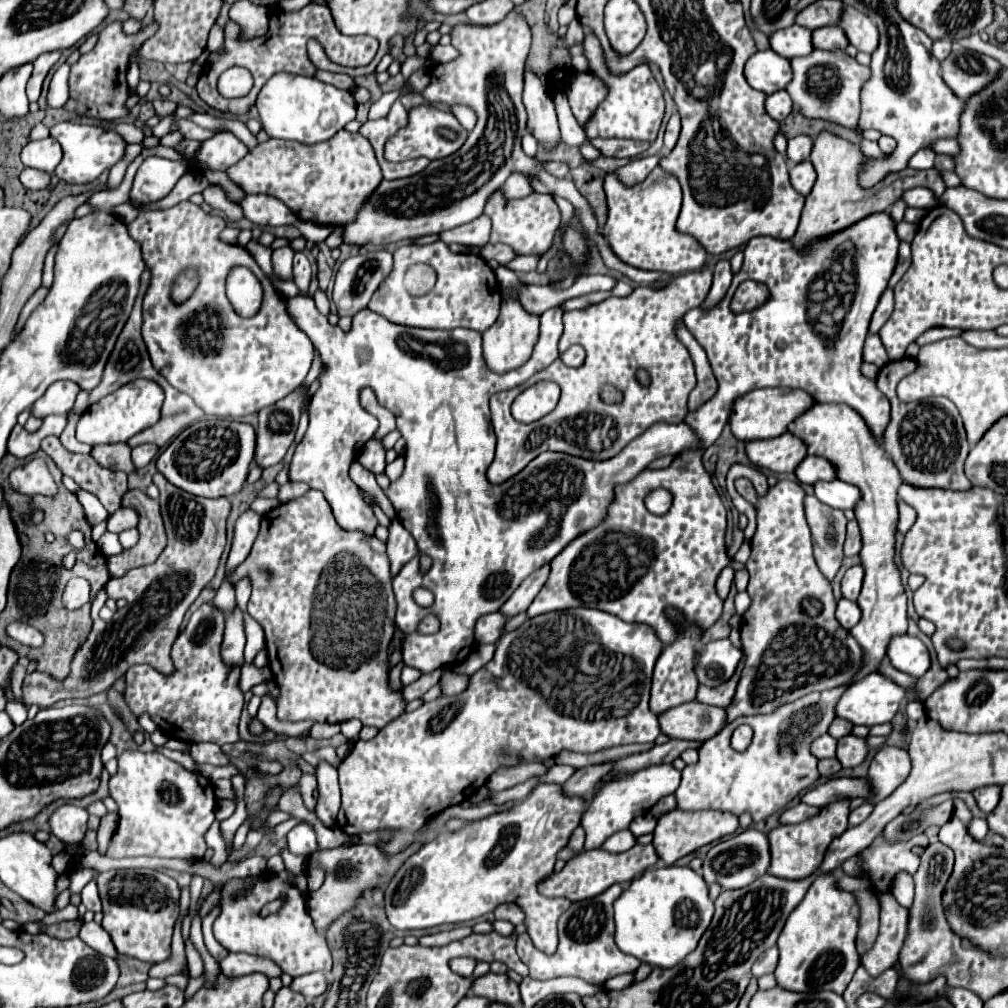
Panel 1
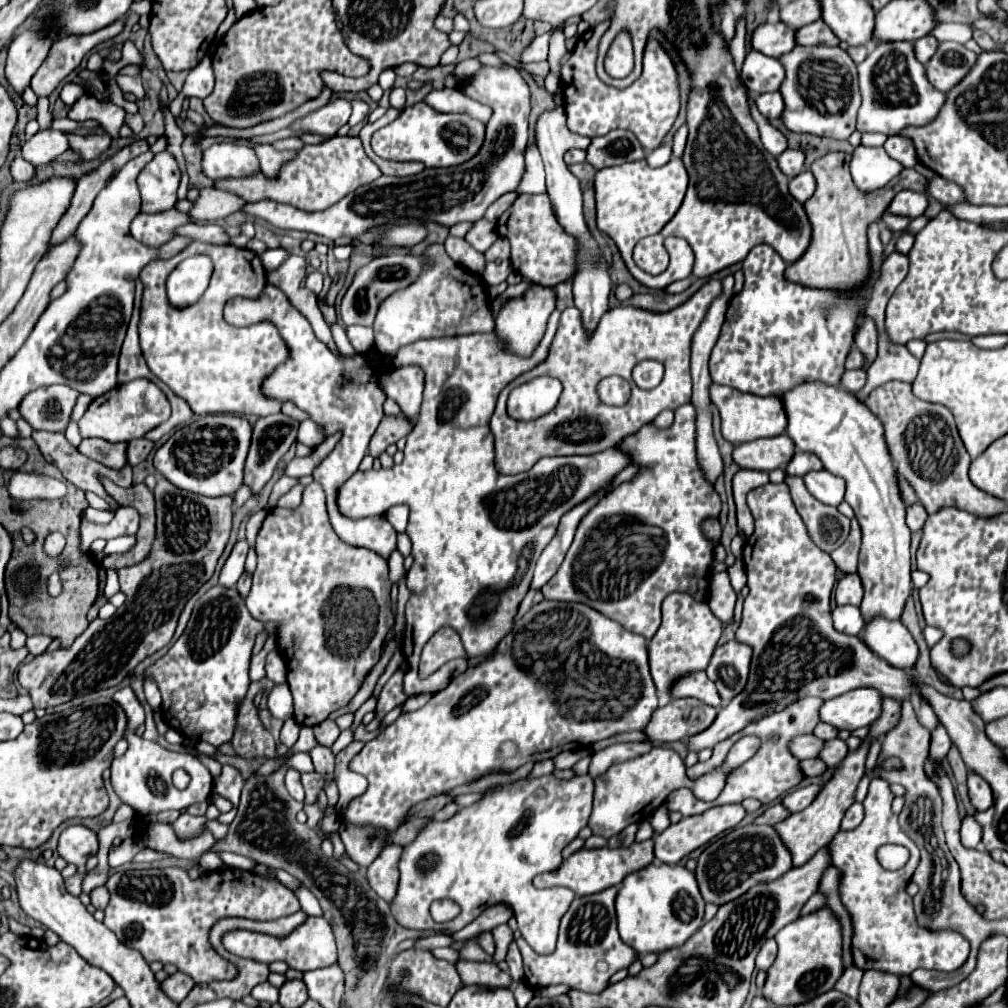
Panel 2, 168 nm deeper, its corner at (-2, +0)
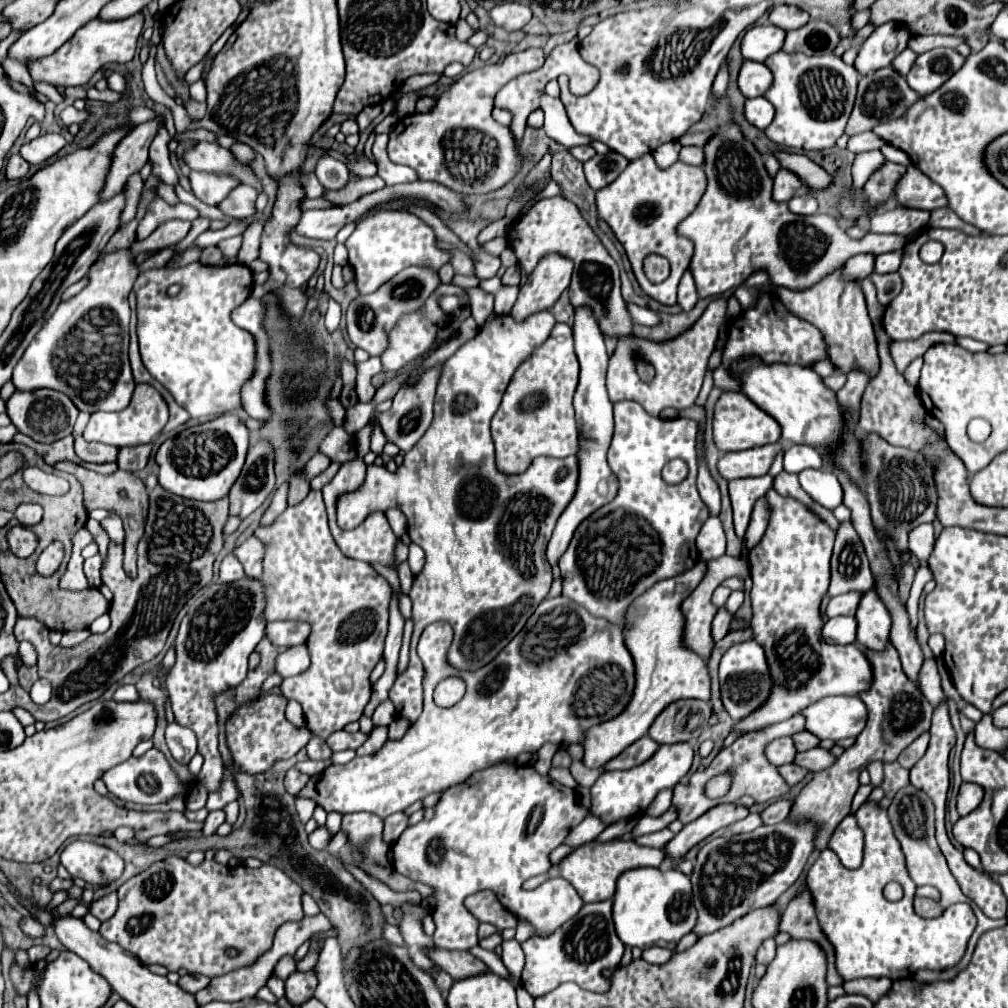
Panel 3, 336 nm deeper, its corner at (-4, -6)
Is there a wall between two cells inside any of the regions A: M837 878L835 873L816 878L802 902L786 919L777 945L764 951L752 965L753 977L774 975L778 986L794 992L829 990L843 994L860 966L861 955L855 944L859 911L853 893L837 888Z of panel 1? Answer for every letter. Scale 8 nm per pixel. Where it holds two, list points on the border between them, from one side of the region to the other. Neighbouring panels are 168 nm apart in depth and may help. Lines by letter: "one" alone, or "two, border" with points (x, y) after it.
A: two, border (777, 945), (778, 959), (773, 974)

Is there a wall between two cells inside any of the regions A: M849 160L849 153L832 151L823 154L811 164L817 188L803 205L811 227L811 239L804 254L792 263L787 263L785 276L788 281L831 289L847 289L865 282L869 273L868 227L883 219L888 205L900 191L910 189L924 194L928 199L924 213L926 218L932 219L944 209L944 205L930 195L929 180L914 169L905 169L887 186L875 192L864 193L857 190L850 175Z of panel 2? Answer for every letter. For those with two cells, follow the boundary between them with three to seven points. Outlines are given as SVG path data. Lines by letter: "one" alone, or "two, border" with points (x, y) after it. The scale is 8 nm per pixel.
A: one

